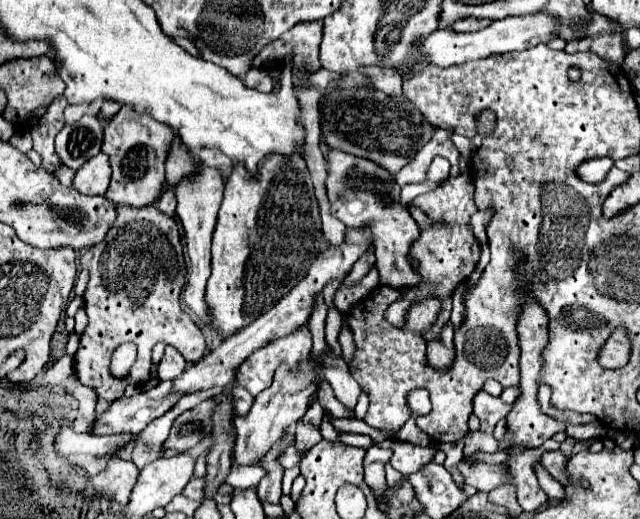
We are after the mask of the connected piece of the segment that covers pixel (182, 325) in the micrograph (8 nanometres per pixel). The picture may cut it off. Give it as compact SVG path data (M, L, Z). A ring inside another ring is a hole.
M118 205L116 211L118 219L104 243L90 247L80 257L80 265L90 271L90 281L84 291L84 309L90 323L74 355L74 375L82 385L96 391L96 413L104 411L112 399L120 399L126 385L144 385L150 379L150 351L156 343L176 347L184 359L192 363L198 361L206 349L202 331L190 315L182 311L180 303L186 287L186 263L176 219L162 213L156 205ZM124 341L136 343L138 357L130 373L116 379L110 373L110 359Z

